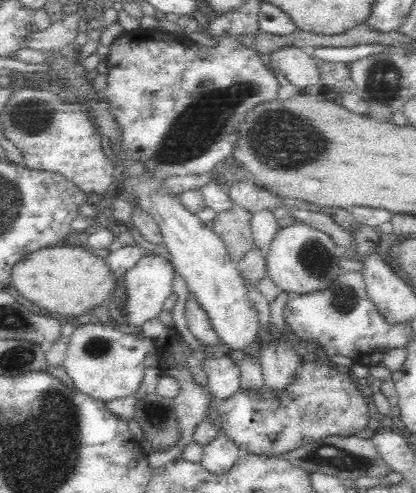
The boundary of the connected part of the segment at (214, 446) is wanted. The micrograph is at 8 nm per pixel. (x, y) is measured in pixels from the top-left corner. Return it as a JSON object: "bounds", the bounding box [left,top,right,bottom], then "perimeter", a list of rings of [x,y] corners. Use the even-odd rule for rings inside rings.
{"bounds":[202,433,242,474],"perimeter":[[[218,433],[203,446],[202,465],[216,474],[228,470],[239,457],[242,447],[226,433]]]}

